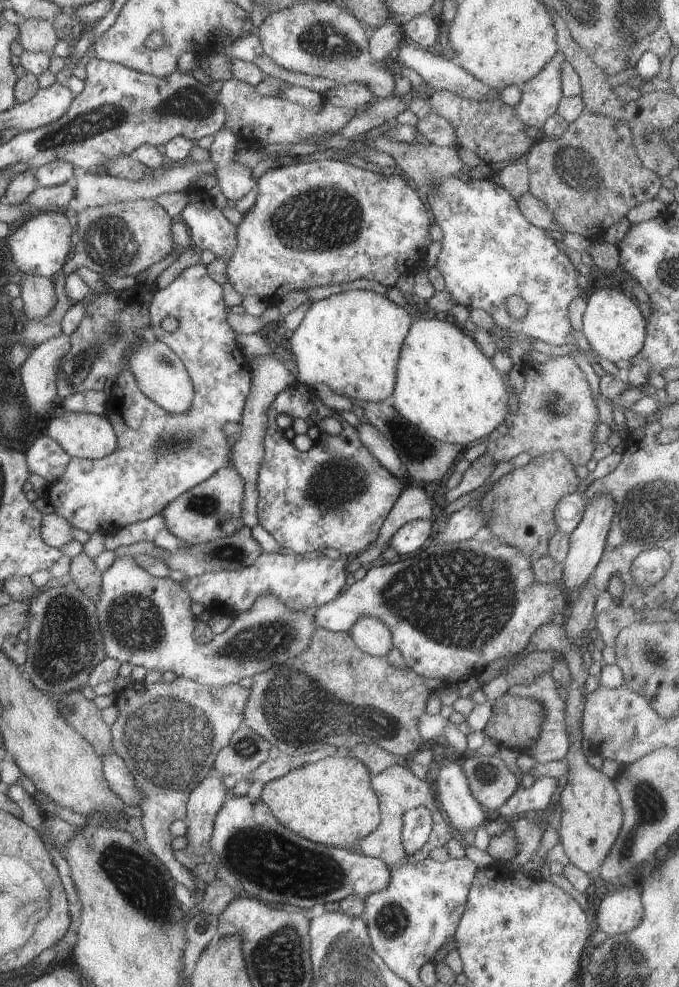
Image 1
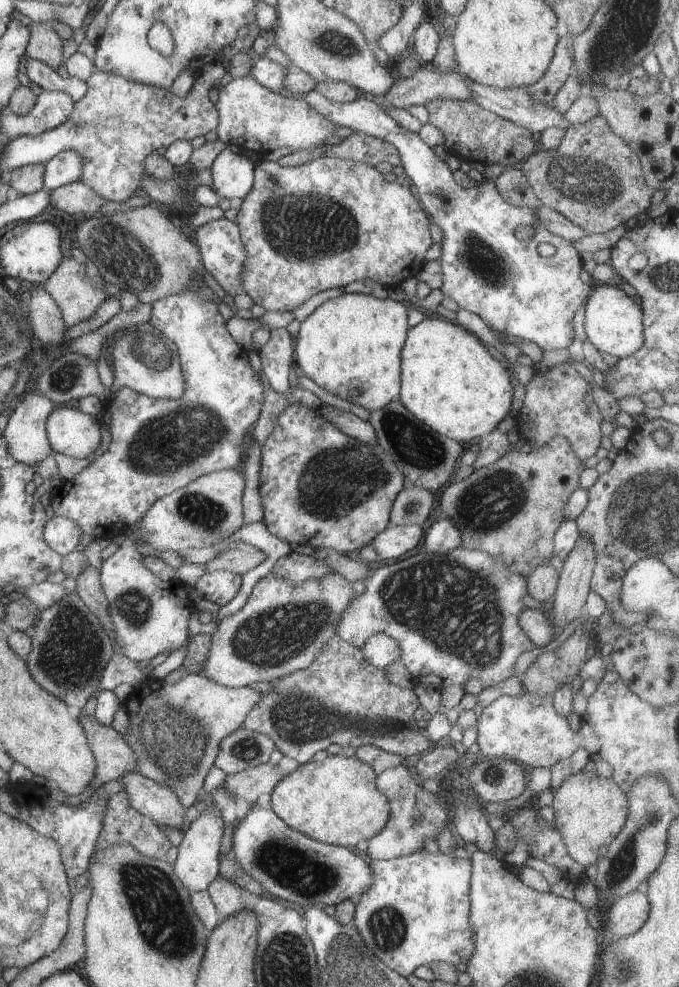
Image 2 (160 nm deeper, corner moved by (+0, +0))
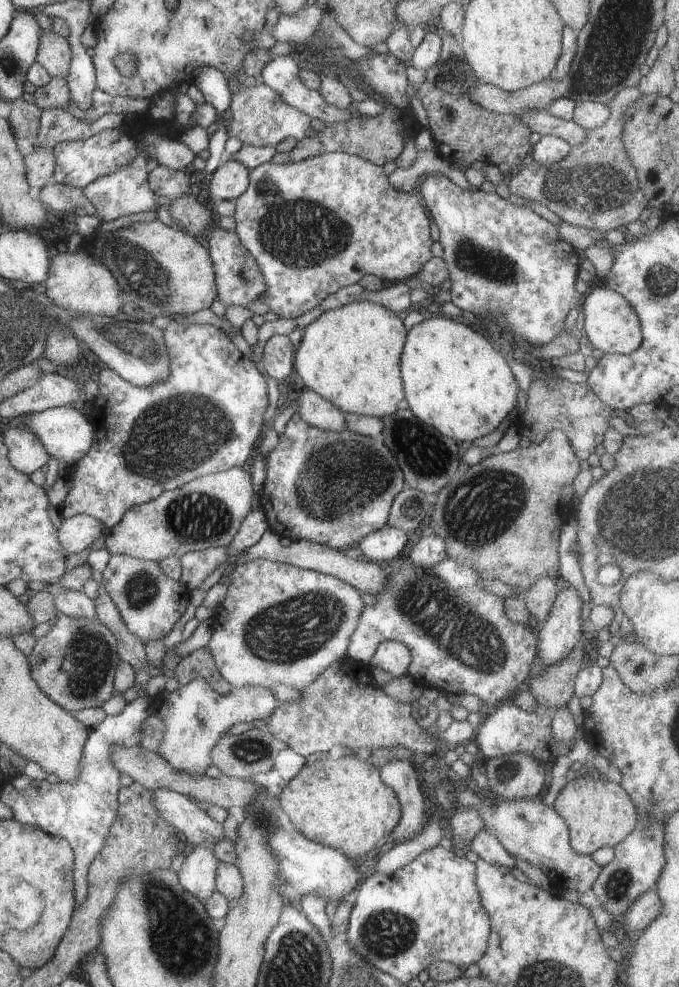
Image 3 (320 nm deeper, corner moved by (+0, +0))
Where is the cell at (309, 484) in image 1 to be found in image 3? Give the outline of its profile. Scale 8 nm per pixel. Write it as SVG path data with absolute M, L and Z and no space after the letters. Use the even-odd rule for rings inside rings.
M297 414L292 415L291 420L285 427L285 431L279 435L277 446L265 459L265 462L266 479L263 483L263 488L256 494L256 496L258 496L260 507L266 515L269 528L274 532L277 532L280 537L289 538L290 541L309 540L342 551L348 547L357 546L367 534L376 532L386 525L394 497L399 492L402 492L402 489L406 488L406 486L404 486L404 473L399 465L398 459L389 448L386 448L386 446L382 444L382 442L374 442L372 438L348 430L342 432L325 431L316 427L311 427Z

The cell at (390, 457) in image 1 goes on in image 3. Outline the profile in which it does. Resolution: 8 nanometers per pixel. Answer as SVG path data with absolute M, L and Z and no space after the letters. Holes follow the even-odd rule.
M304 388L299 394L296 414L311 427L325 431L342 432L346 430L346 413L310 389Z

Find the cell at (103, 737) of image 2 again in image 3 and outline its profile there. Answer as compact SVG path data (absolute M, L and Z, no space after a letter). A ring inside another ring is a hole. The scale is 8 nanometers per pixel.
M122 745L111 746L111 757L114 760L115 767L120 772L128 774L134 782L141 784L149 791L154 789L166 789L177 792L195 800L204 807L221 806L227 811L232 806L244 808L260 790L262 786L250 782L248 779L237 779L236 777L227 777L220 775L217 779L210 778L208 775L193 775L186 771L178 770L173 767L162 755L146 750L140 745L133 747L124 747Z

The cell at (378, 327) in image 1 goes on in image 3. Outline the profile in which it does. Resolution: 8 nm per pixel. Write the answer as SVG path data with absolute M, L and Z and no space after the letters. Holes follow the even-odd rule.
M354 301L337 309L324 311L324 314L303 330L304 336L296 349L293 367L302 378L304 388L319 394L345 413L382 419L398 410L398 403L405 398L399 361L407 335L402 316L382 305Z

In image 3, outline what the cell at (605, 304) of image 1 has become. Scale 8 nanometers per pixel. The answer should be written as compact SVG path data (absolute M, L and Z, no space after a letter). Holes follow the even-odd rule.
M599 287L583 297L580 304L585 318L583 334L592 342L594 349L621 357L634 352L642 344L643 332L638 315L626 298L613 290Z

